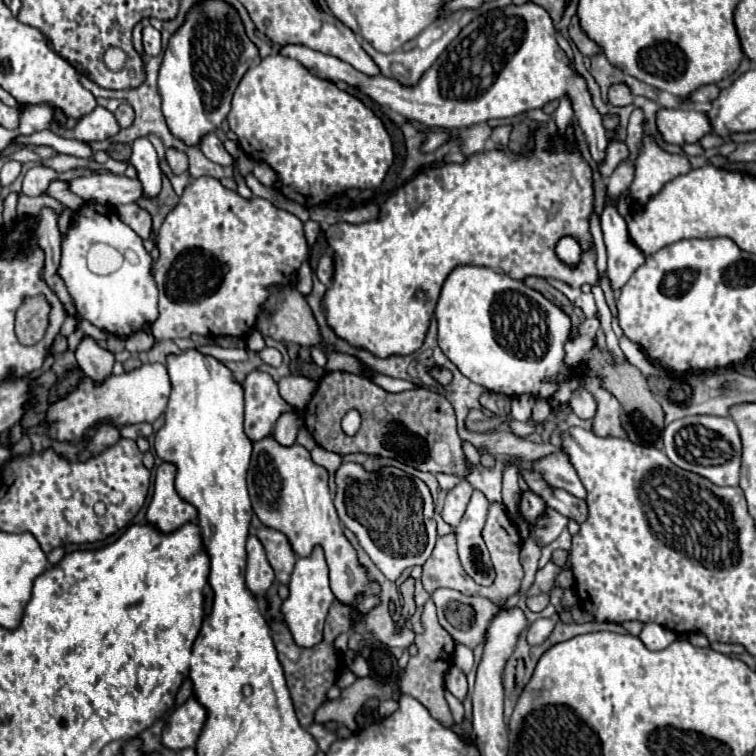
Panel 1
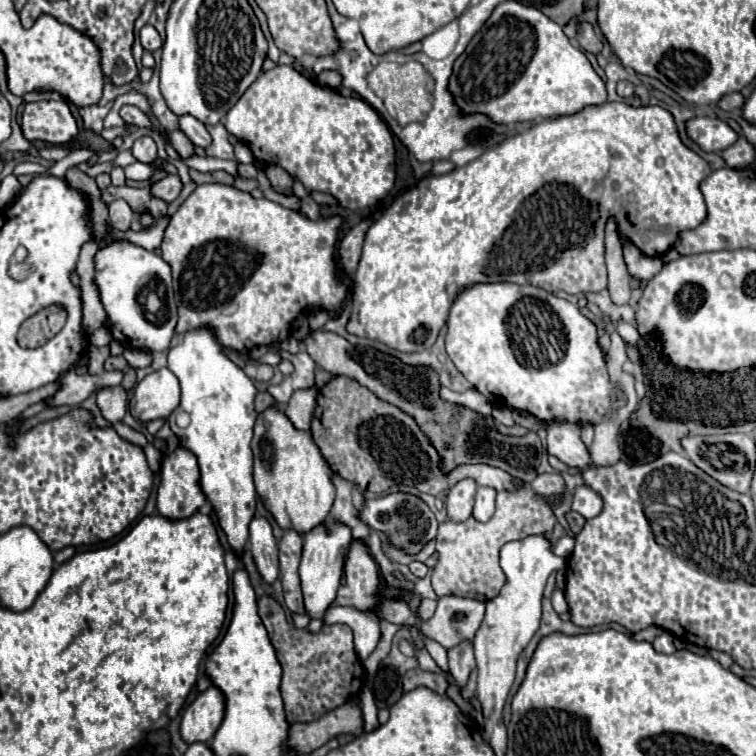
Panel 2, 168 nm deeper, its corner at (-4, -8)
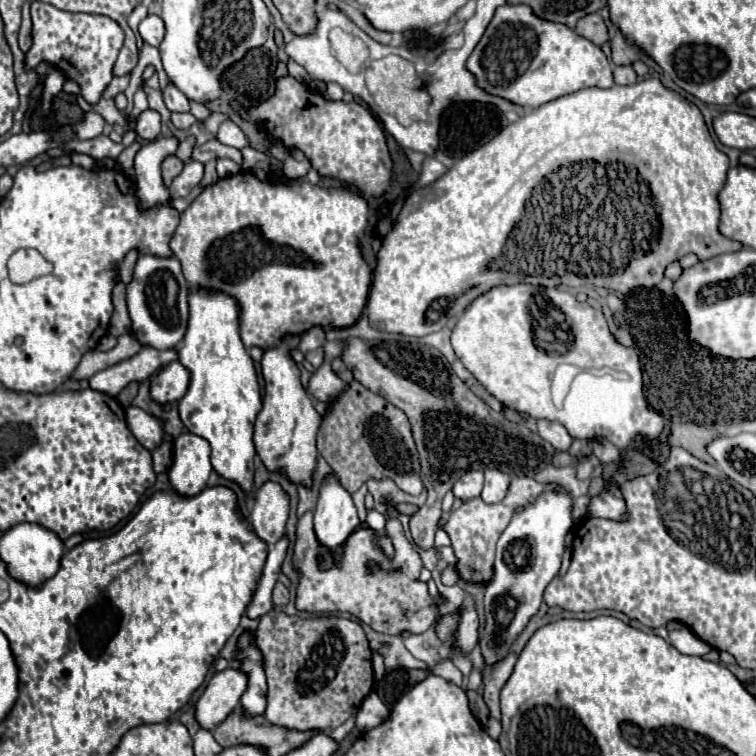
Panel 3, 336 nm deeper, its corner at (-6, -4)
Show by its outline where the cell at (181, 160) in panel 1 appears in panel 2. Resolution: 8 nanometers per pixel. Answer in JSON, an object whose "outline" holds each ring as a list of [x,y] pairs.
{"outline":[[[171,131],[171,135],[169,135],[169,139],[171,139],[171,145],[175,147],[175,151],[185,159],[185,157],[191,157],[193,155],[193,143],[189,141],[189,137],[183,133],[183,131]]]}

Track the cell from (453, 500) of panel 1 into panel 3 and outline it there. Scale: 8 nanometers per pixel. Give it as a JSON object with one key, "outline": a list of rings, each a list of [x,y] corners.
{"outline":[[[467,471],[453,485],[453,493],[461,501],[469,501],[469,499],[479,497],[481,489],[483,489],[483,473],[481,471]]]}

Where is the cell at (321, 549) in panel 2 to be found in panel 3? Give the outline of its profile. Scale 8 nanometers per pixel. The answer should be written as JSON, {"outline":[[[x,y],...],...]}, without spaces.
{"outline":[[[329,475],[321,485],[317,509],[315,509],[315,537],[325,549],[317,557],[321,571],[333,567],[333,553],[341,547],[347,537],[361,525],[351,495],[341,487],[335,475]]]}

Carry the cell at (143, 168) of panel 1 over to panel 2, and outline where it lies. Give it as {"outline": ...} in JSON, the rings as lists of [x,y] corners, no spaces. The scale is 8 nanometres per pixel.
{"outline":[[[139,137],[133,145],[133,155],[137,161],[143,161],[143,163],[151,163],[157,159],[157,147],[155,147],[155,141],[151,137]]]}

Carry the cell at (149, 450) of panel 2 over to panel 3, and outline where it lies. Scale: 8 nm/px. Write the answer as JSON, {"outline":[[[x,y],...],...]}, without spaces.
{"outline":[[[127,407],[125,409],[127,427],[135,435],[135,439],[149,451],[157,449],[163,441],[163,429],[155,417],[141,411],[139,407]]]}

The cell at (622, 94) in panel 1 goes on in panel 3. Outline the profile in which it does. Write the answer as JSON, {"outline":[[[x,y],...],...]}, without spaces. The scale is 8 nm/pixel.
{"outline":[[[613,67],[613,77],[617,85],[633,85],[637,81],[633,67]]]}

